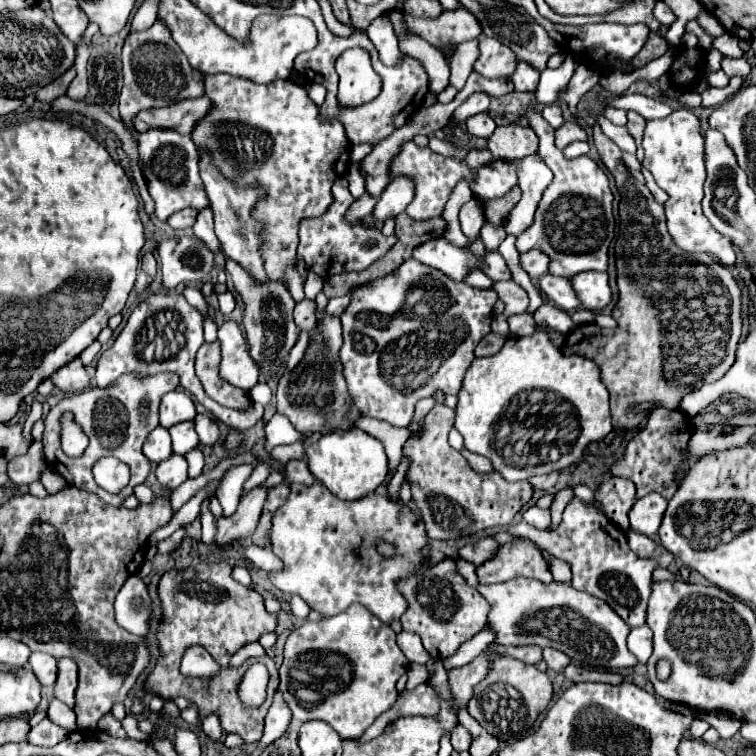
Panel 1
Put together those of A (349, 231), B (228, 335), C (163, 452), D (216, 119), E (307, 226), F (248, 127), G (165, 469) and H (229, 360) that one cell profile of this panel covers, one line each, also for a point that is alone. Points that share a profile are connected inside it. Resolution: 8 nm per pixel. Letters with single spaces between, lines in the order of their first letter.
A E
B H
C
D F
G

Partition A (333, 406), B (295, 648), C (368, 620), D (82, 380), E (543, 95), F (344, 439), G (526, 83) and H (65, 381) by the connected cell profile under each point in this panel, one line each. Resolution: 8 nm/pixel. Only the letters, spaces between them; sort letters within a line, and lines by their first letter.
A
B C
D H
E
F
G

